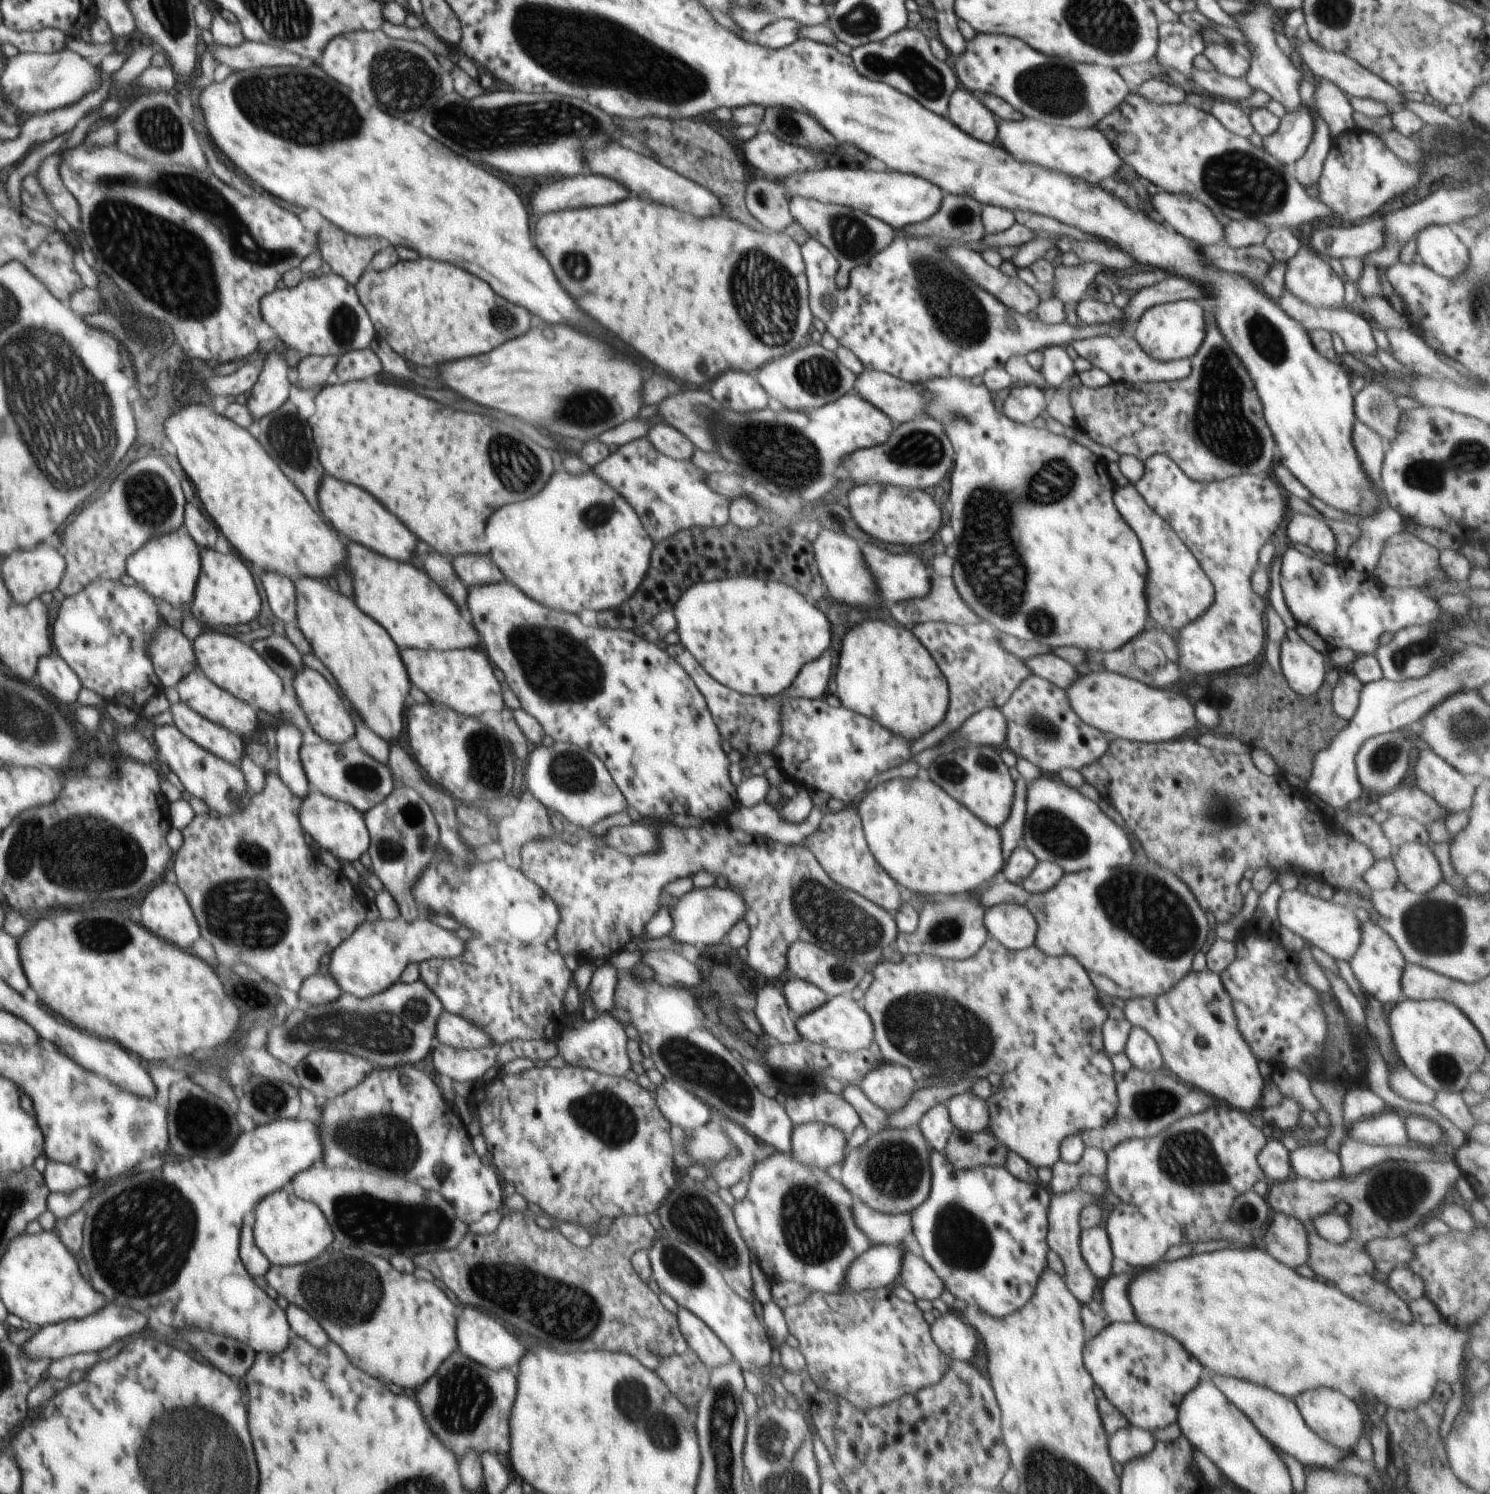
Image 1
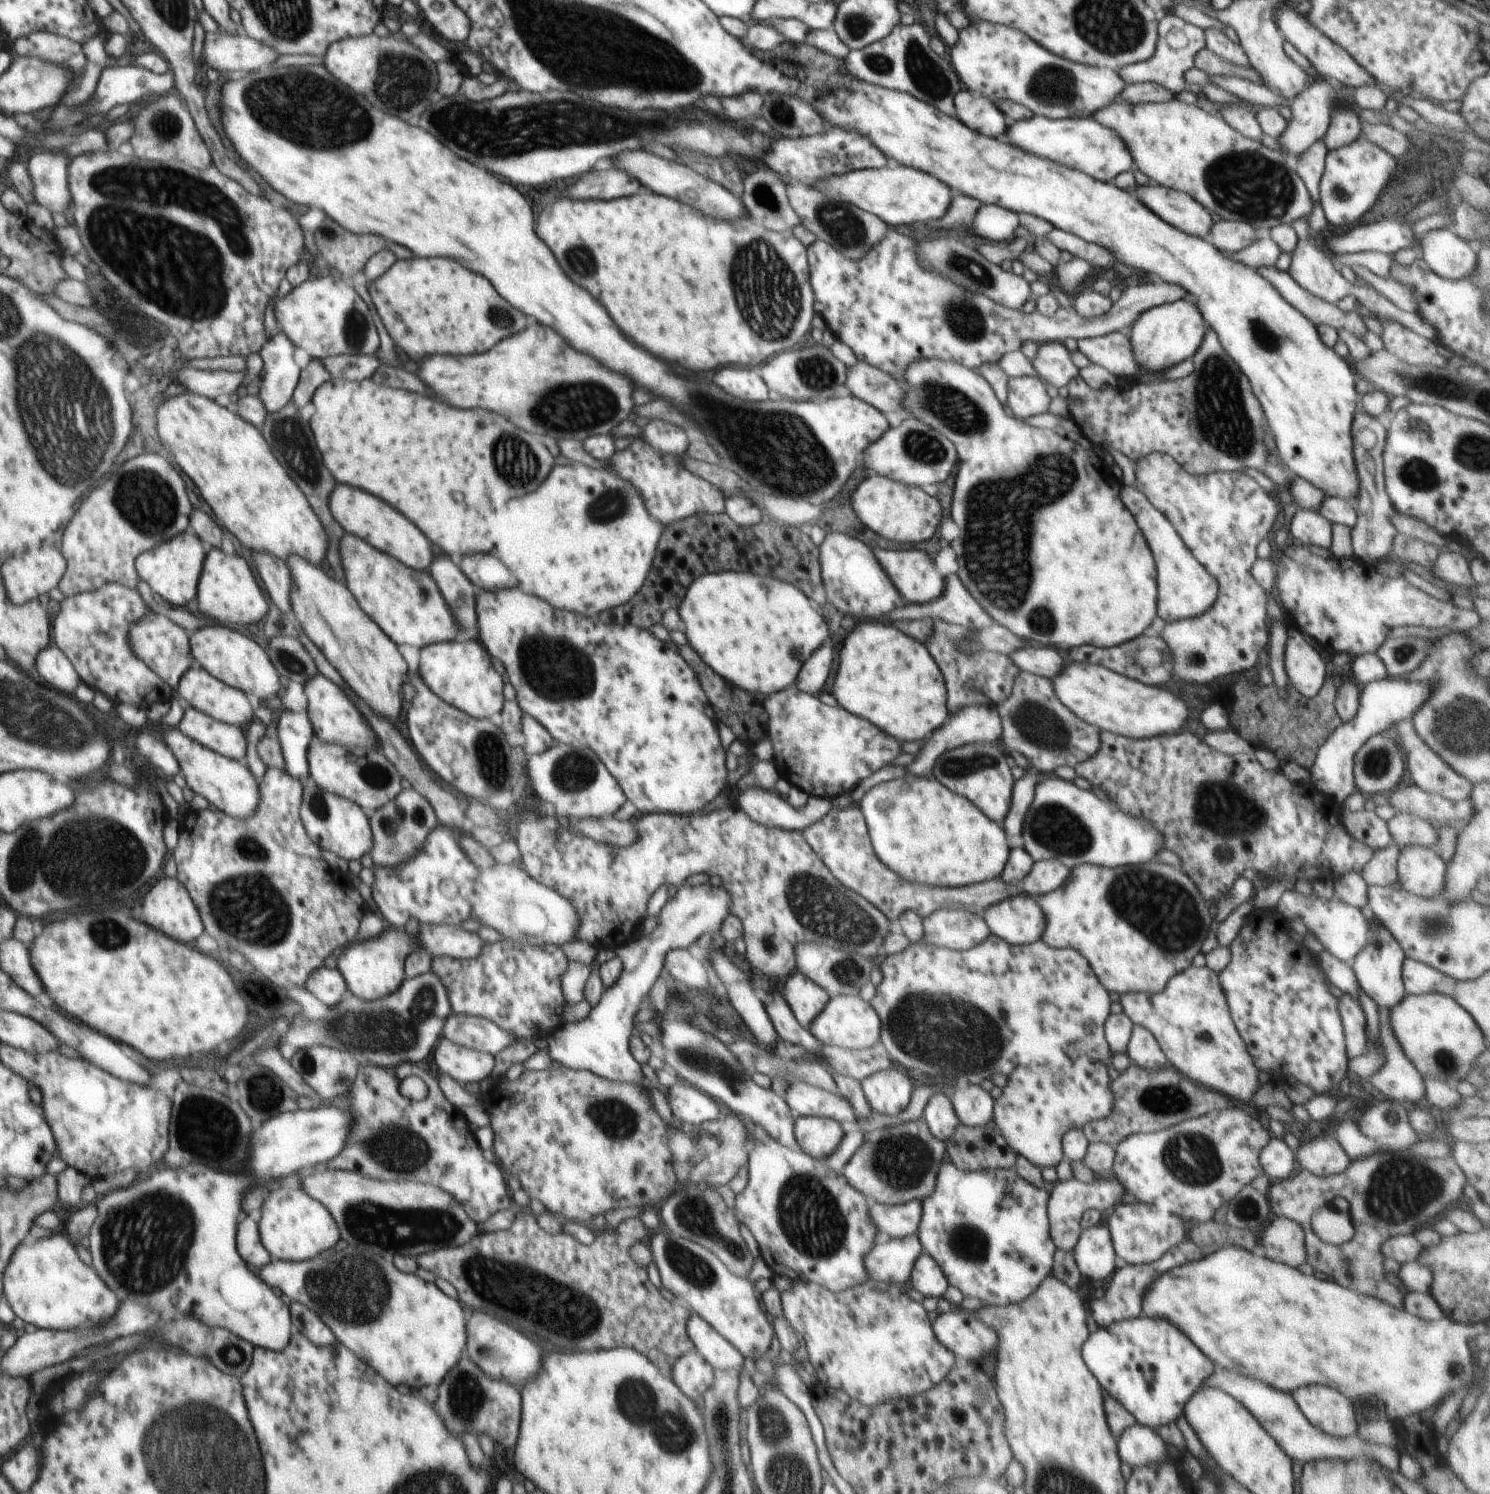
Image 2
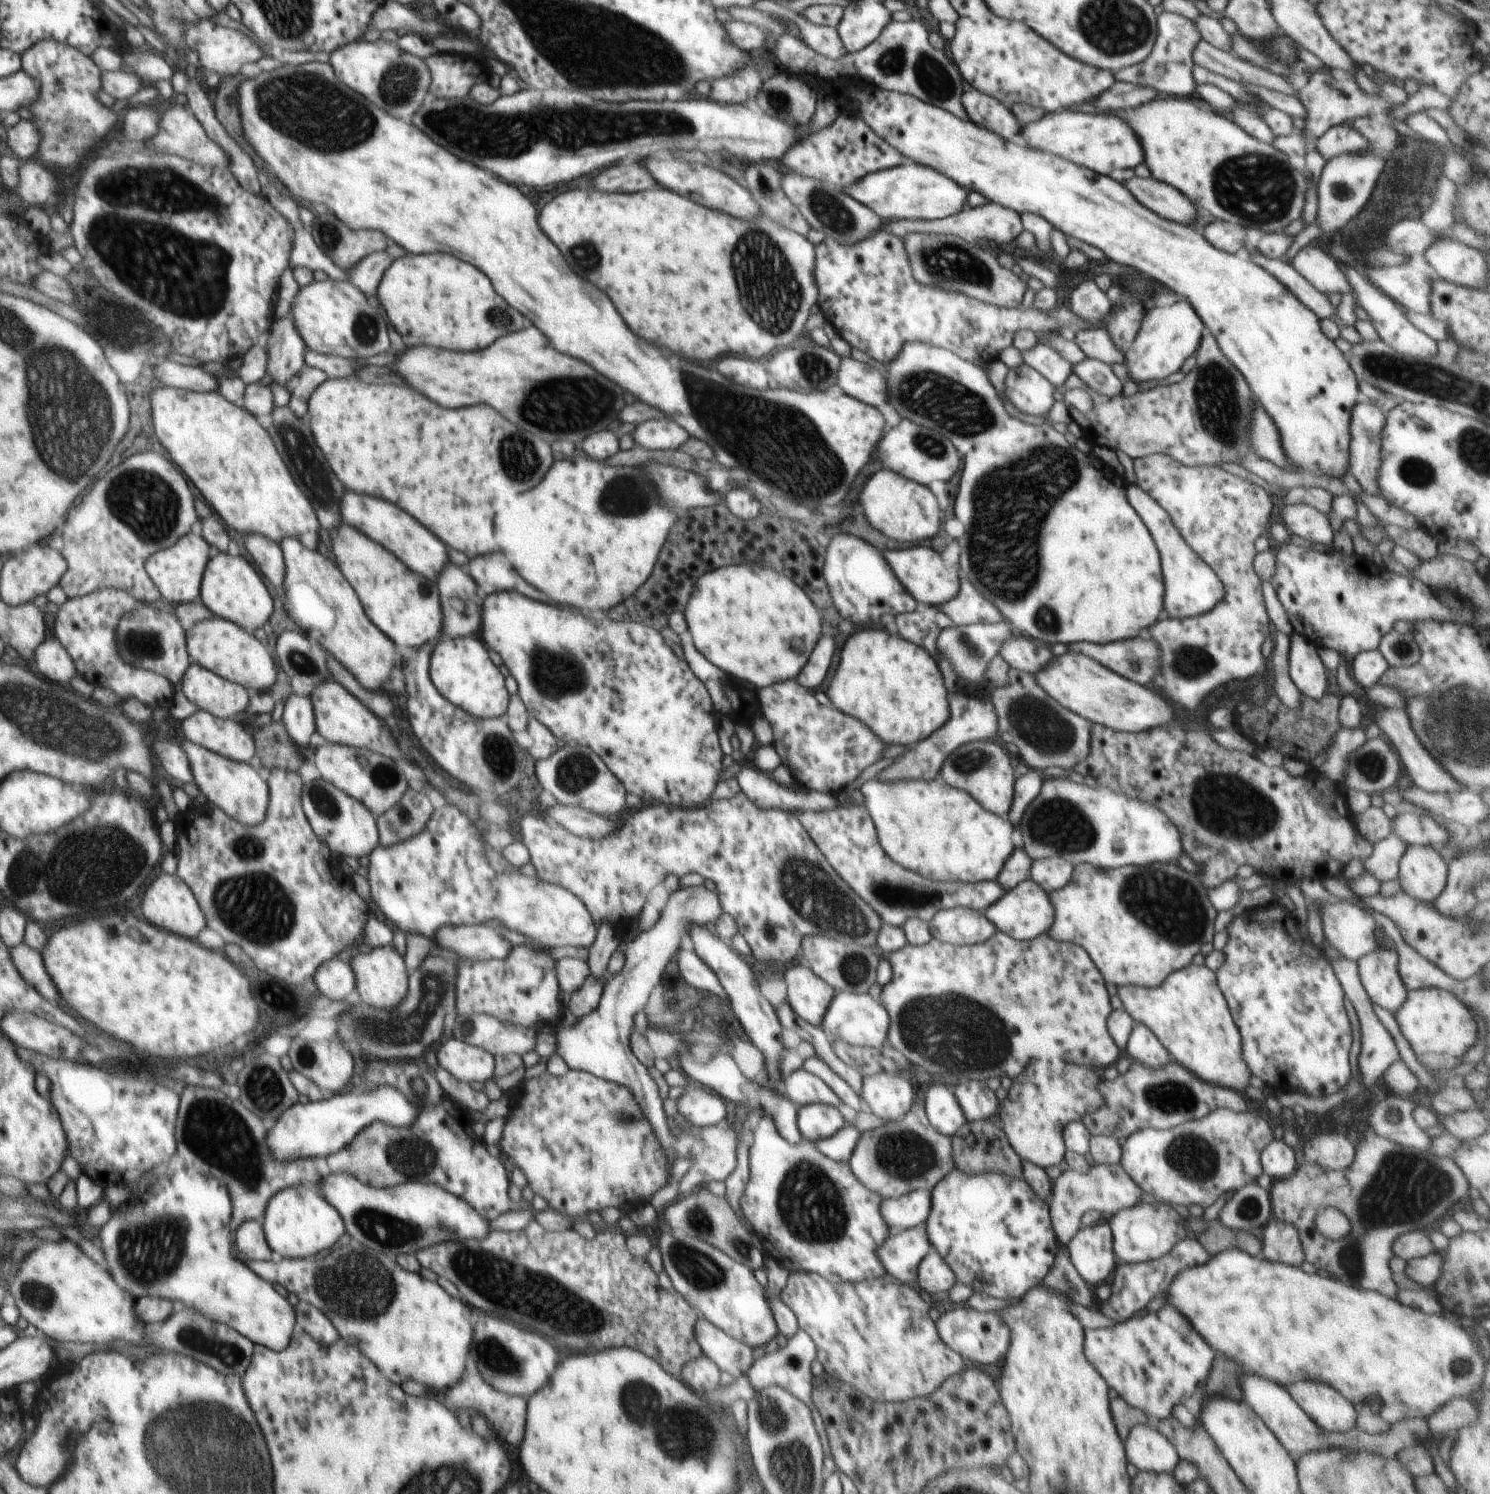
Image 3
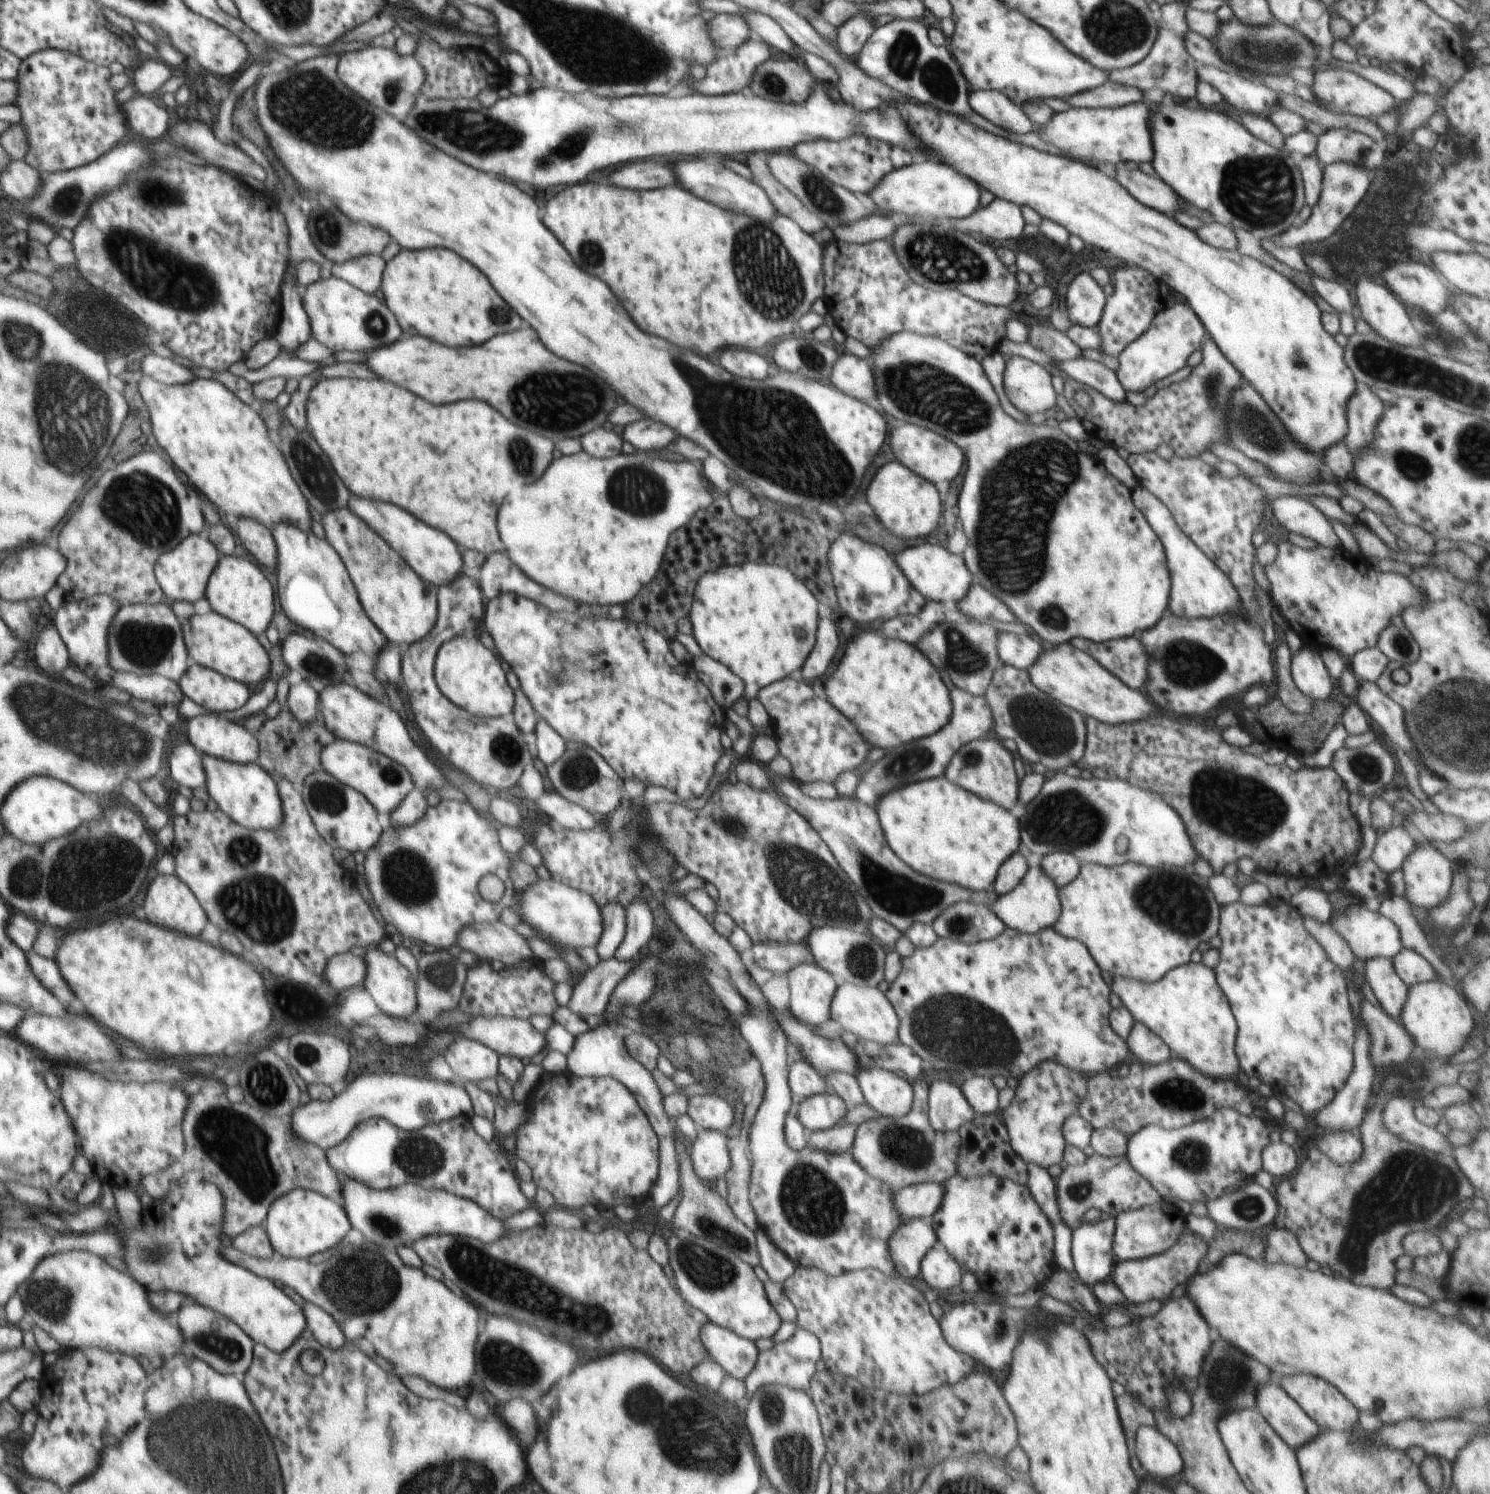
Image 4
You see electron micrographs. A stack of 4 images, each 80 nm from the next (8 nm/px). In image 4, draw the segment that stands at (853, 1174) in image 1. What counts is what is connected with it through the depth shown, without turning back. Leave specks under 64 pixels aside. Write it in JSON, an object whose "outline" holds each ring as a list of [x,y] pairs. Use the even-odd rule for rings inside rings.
{"outline":[[[922,1077],[912,1083],[912,1108],[900,1118],[882,1115],[857,1127],[852,1154],[864,1173],[886,1182],[892,1192],[913,1184],[941,1184],[957,1172],[961,1138],[957,1131],[937,1131],[930,1124],[927,1108],[929,1086]]]}

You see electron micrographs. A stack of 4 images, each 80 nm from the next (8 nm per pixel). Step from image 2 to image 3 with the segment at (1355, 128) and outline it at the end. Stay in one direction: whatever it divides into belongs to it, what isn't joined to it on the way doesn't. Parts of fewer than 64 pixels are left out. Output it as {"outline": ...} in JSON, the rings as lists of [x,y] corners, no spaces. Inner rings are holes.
{"outline":[[[1348,122],[1331,126],[1314,142],[1313,147],[1319,150],[1326,161],[1339,154],[1366,152],[1372,147],[1369,140]]]}

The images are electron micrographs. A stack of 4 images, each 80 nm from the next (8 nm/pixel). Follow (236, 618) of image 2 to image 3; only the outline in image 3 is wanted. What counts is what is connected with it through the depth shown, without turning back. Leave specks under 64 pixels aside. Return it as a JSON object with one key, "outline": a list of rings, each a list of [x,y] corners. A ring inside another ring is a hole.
{"outline":[[[218,551],[218,558],[210,562],[210,574],[206,574],[206,586],[202,586],[201,599],[203,605],[209,608],[214,616],[228,619],[250,634],[263,627],[273,611],[270,592],[252,568],[252,564],[246,562],[246,558],[241,555],[230,556],[222,551]]]}

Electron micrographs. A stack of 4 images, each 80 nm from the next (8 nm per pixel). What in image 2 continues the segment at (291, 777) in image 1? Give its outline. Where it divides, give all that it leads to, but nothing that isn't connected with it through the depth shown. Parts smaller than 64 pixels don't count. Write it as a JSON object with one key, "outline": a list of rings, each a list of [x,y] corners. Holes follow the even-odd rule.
{"outline":[[[285,711],[277,723],[277,739],[284,759],[284,770],[288,776],[304,782],[309,772],[307,750],[314,736],[307,712],[293,714]]]}

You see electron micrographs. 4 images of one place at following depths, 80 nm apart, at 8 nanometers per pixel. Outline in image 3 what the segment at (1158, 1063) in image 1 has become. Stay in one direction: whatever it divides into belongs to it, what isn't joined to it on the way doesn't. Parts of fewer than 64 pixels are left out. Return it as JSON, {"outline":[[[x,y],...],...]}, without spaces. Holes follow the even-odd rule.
{"outline":[[[1134,1023],[1124,1050],[1131,1060],[1140,1061],[1147,1067],[1157,1068],[1172,1061],[1165,1046],[1162,1046],[1156,1035],[1142,1023]]]}

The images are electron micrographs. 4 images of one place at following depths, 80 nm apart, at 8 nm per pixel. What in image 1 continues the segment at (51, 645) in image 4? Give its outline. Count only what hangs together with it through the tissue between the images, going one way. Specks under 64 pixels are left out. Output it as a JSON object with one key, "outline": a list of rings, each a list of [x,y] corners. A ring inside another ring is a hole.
{"outline":[[[55,651],[50,656],[41,658],[38,666],[38,684],[64,706],[70,704],[72,708],[78,705],[78,692],[82,688],[80,680]]]}

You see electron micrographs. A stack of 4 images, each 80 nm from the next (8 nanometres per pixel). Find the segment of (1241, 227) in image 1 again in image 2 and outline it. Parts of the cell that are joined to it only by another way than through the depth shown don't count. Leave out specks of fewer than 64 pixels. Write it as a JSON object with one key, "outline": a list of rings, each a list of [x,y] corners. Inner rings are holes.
{"outline":[[[1227,221],[1214,223],[1208,242],[1220,250],[1238,252],[1254,242],[1254,228],[1250,223]]]}

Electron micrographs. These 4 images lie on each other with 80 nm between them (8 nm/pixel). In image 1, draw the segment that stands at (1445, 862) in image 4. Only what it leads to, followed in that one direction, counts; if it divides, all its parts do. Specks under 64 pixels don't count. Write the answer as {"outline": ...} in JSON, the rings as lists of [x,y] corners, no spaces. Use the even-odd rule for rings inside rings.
{"outline":[[[1403,844],[1392,854],[1392,858],[1399,876],[1399,884],[1408,892],[1427,893],[1443,880],[1438,859],[1428,845]]]}

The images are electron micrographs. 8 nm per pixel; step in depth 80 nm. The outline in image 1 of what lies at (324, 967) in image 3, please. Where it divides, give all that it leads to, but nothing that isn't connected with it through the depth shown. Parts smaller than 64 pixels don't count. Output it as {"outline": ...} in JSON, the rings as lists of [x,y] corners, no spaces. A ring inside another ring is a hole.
{"outline":[[[316,973],[300,985],[298,996],[300,1000],[306,1000],[314,1006],[333,1003],[340,992],[339,986],[329,974]]]}

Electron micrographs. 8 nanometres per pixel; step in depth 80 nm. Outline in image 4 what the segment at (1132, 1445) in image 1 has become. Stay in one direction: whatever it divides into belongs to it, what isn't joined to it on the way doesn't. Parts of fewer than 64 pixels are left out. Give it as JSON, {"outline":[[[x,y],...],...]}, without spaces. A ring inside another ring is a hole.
{"outline":[[[1140,1425],[1135,1434],[1135,1457],[1154,1478],[1172,1478],[1183,1470],[1178,1447],[1156,1426]]]}

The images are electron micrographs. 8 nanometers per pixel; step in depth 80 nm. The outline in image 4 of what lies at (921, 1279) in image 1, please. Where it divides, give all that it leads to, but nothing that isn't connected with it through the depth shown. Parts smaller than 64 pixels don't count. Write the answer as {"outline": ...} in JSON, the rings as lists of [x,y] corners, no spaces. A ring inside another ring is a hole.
{"outline":[[[937,1241],[921,1260],[920,1274],[930,1288],[949,1294],[951,1288],[960,1284],[964,1271],[945,1246]]]}

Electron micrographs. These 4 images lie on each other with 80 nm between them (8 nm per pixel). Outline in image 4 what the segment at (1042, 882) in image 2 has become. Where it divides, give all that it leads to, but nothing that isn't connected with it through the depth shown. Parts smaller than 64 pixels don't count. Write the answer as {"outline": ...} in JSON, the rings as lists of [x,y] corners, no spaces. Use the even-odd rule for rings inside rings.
{"outline":[[[1058,851],[1043,857],[1039,866],[1059,889],[1078,876],[1081,865],[1073,854]]]}

